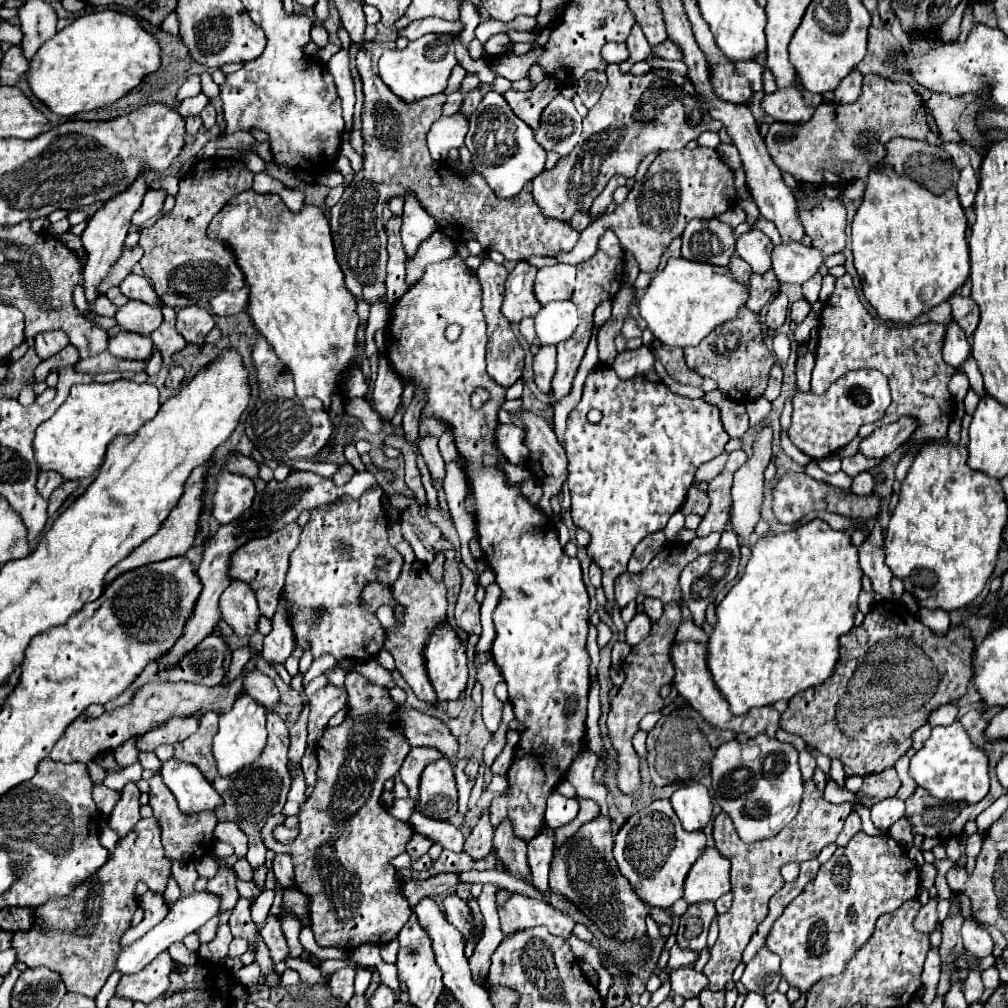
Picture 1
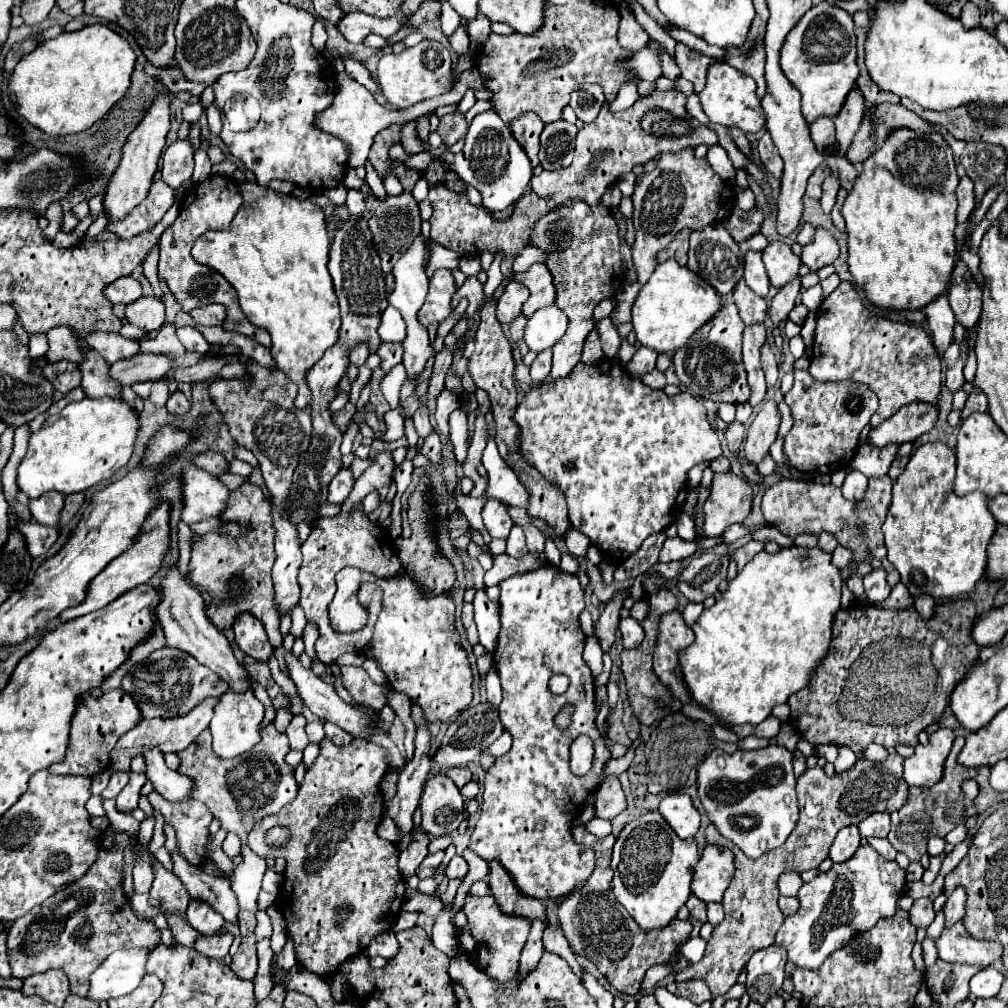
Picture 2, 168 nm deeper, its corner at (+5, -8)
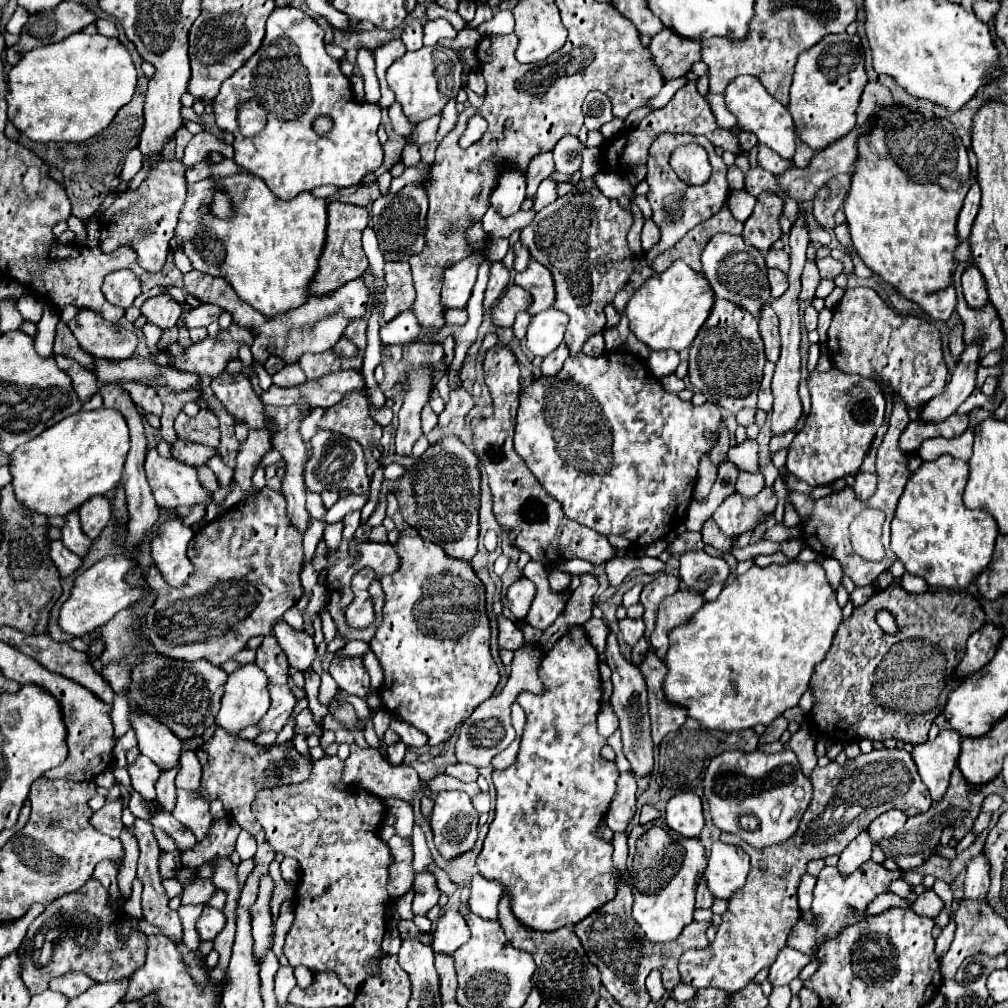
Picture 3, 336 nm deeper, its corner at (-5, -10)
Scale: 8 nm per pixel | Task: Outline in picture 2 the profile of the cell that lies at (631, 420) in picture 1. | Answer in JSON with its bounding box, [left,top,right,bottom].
[513,358,721,562]

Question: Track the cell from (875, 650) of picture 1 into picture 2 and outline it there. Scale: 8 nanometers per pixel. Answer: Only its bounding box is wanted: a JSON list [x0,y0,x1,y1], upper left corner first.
[789,598,979,758]

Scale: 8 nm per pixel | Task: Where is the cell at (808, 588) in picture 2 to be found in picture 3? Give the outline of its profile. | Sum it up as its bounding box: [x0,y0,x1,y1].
[665,562,843,732]

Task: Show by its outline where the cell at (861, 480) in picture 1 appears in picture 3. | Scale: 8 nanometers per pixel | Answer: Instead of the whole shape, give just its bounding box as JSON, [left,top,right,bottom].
[853,474,877,500]

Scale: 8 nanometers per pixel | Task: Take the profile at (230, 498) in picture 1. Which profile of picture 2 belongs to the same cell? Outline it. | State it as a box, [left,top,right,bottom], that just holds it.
[181,466,229,524]

